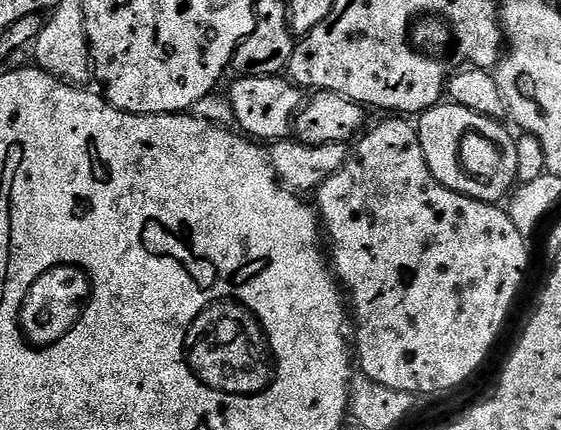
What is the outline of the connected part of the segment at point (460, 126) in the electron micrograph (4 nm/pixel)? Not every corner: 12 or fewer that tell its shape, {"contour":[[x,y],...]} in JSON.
{"contour":[[451,102],[419,113],[422,154],[442,186],[503,201],[514,136]]}

